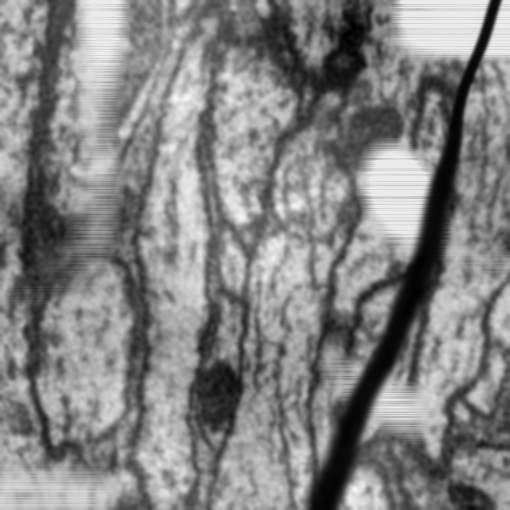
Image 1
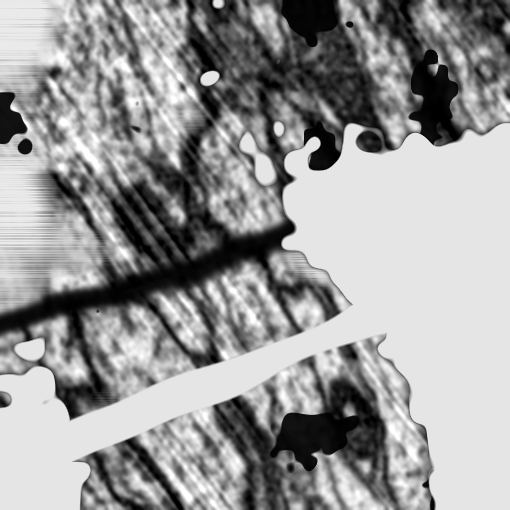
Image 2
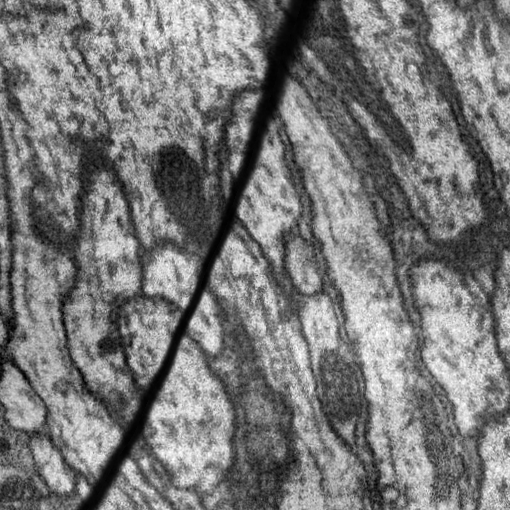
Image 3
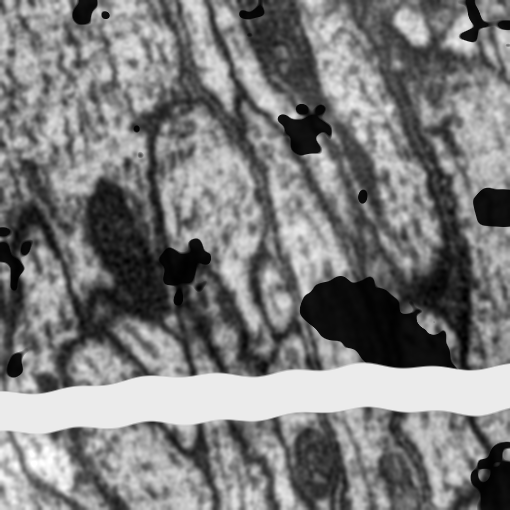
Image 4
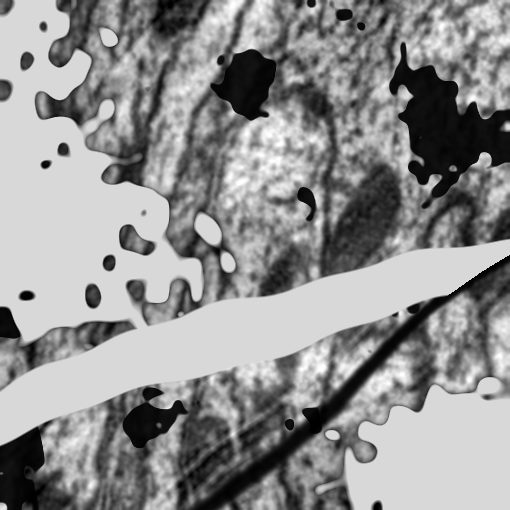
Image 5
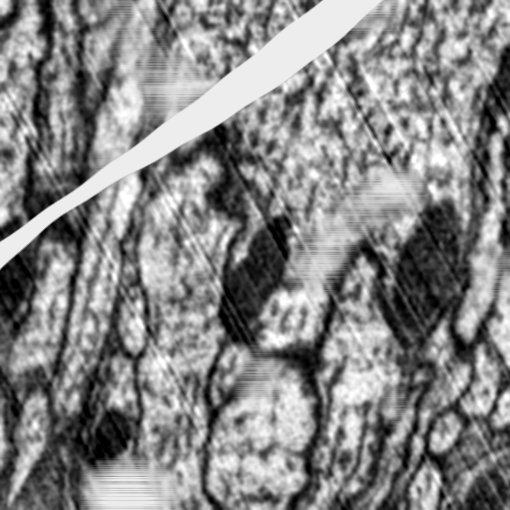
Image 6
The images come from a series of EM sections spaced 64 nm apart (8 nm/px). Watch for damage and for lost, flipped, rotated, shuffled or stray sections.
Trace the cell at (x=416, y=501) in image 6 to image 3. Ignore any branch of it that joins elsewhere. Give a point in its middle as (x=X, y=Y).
(x=62, y=480)

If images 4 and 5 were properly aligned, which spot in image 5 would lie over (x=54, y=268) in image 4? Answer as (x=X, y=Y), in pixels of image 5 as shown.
(x=442, y=222)

